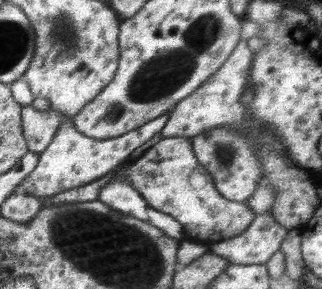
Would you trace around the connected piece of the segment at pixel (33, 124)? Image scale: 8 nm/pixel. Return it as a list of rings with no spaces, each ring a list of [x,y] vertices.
[[[27,105],[26,111],[21,111],[22,123],[26,123],[26,139],[30,139],[30,151],[40,154],[54,139],[60,123],[68,118],[67,115],[55,109],[42,112]]]

